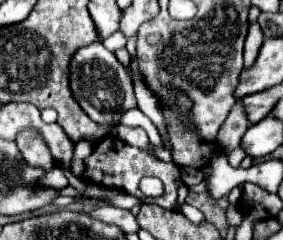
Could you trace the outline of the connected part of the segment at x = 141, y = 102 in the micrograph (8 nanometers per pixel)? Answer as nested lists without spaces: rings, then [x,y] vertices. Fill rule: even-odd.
[[[137,33],[128,39],[126,48],[131,56],[130,70],[132,71],[132,80],[134,86],[134,93],[137,100],[138,108],[152,120],[157,127],[163,141],[165,148],[171,152],[171,144],[169,142],[169,136],[167,131],[165,118],[158,107],[158,100],[149,90],[147,90],[145,84],[141,80],[139,67],[136,57],[136,40]]]

